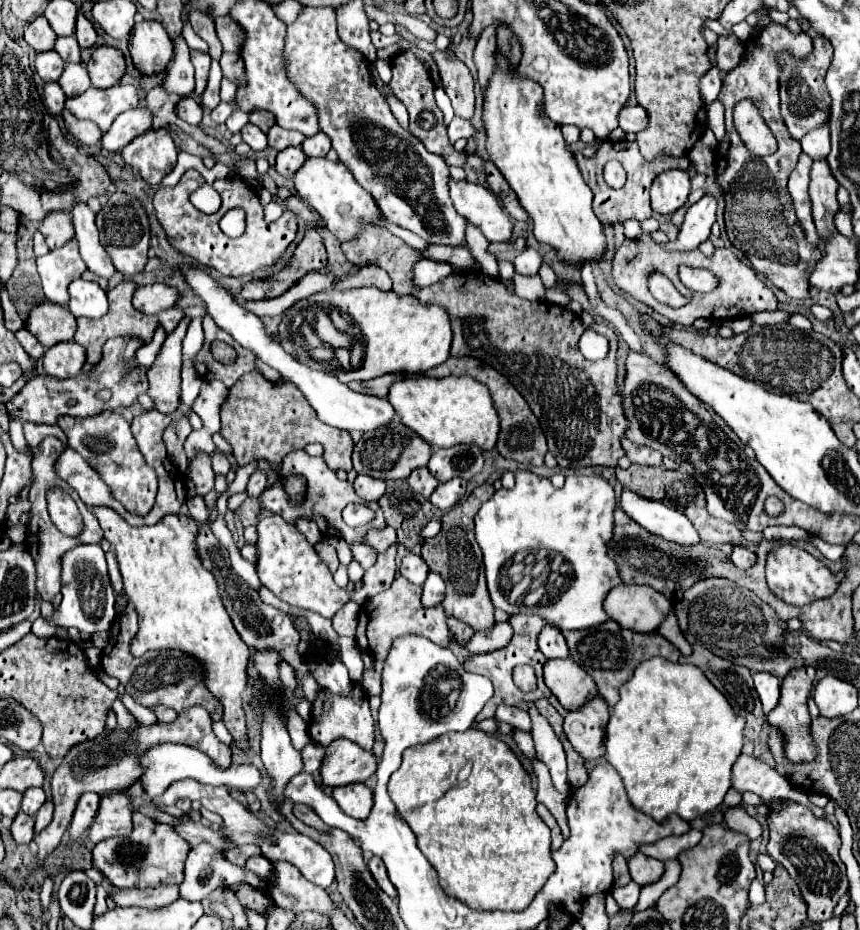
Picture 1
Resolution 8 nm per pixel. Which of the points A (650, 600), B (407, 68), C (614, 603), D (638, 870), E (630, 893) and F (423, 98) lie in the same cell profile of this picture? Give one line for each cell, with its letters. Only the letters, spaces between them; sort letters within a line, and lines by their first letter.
A C
B F
D
E

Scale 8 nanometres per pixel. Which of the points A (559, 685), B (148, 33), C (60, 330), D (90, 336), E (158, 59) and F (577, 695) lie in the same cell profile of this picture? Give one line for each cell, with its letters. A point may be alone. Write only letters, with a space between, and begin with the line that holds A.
A F
B E
C
D

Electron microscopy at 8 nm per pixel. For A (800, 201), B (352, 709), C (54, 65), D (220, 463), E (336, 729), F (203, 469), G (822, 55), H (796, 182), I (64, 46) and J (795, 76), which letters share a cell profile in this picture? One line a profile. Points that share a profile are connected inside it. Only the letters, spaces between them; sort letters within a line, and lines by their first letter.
A H
B E
C
D
F
G J
I

